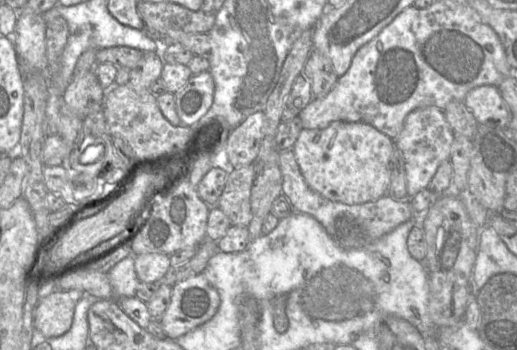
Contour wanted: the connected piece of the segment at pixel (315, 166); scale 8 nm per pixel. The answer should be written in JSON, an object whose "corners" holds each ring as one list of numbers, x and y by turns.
{"corners":[[334,121,322,129,302,129,292,147,300,172,310,189,331,201,347,205,375,201,388,194,389,162,395,140,362,122]]}

